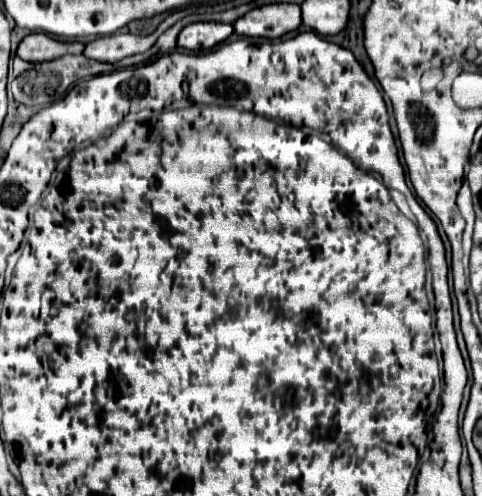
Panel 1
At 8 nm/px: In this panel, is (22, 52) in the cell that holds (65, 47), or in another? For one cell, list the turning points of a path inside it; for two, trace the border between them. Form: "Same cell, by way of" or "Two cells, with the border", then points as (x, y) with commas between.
Same cell, by way of (43, 52)

